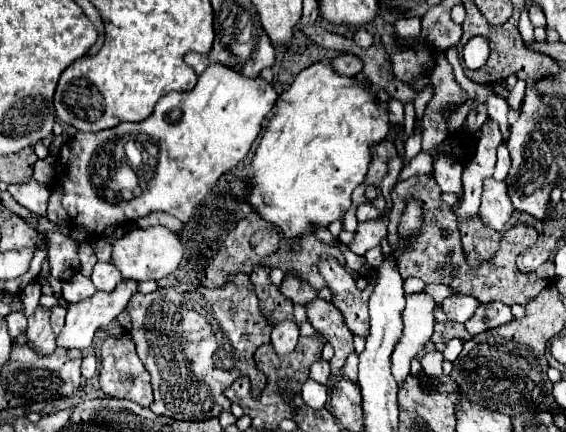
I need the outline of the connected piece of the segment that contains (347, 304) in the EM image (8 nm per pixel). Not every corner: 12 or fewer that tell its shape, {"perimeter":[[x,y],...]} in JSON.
{"perimeter":[[326,253],[318,271],[332,303],[354,335],[368,335],[368,297],[354,277]]}

